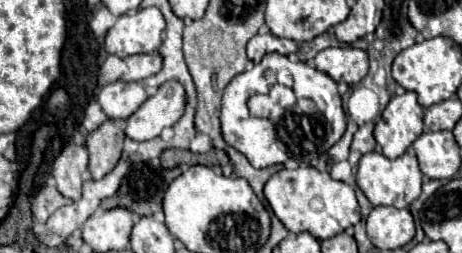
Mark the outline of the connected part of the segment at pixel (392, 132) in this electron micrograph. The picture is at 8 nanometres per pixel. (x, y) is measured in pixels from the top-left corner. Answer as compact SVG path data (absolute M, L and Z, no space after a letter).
M415 92L393 96L385 106L381 120L375 124L373 136L381 152L395 160L399 158L423 132L423 108Z

